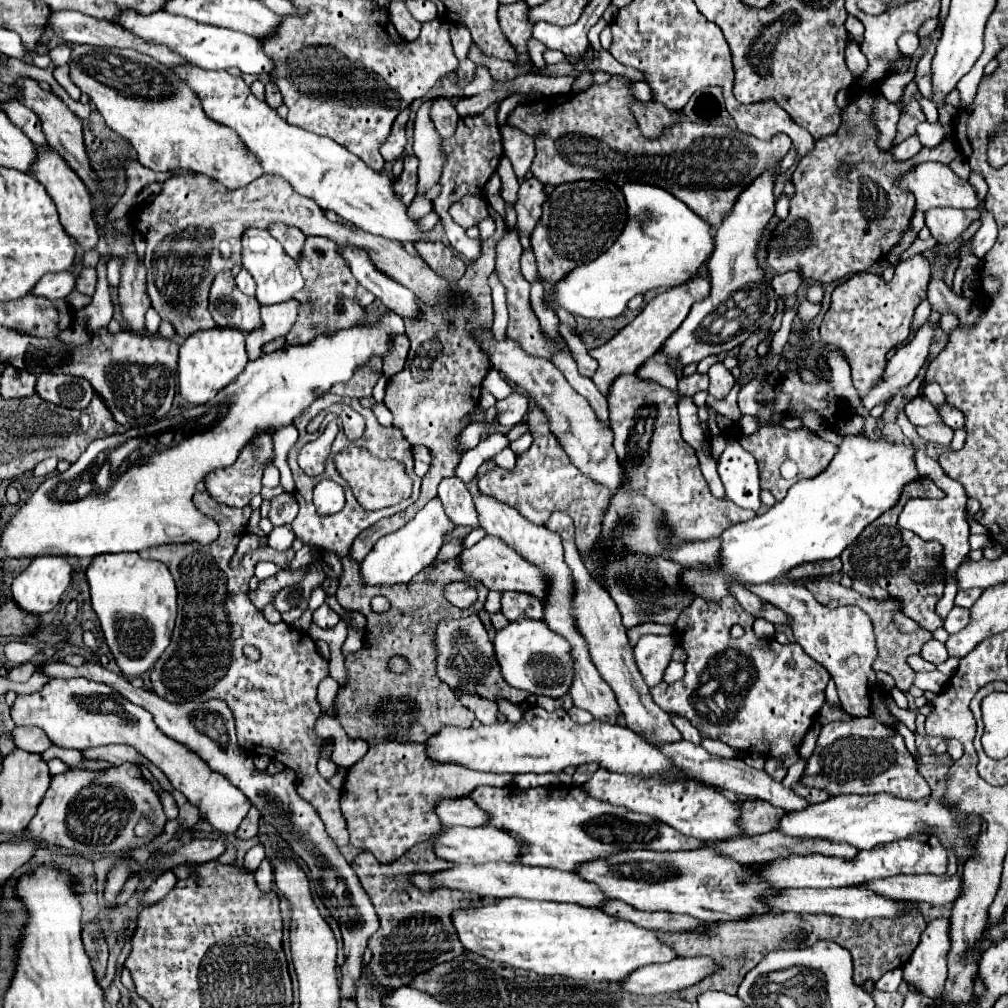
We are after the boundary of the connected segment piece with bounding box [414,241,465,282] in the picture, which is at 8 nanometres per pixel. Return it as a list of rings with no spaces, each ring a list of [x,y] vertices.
[[[419,241],[414,244],[419,256],[429,264],[429,268],[441,274],[445,280],[459,280],[465,274],[465,264],[441,242]]]

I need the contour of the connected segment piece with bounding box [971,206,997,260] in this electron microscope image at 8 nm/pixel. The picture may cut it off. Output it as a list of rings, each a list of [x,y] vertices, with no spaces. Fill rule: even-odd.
[[[979,206],[979,212],[981,212],[981,222],[983,224],[981,224],[979,232],[971,238],[971,252],[981,260],[997,240],[997,224],[981,206]]]

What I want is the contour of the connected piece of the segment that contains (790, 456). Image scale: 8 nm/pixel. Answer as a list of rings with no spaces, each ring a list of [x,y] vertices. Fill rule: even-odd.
[[[771,426],[771,428],[761,428],[753,436],[743,436],[739,428],[733,428],[731,434],[741,442],[741,446],[747,452],[753,454],[761,472],[761,488],[769,490],[777,498],[777,502],[785,498],[787,490],[795,482],[821,474],[829,466],[829,460],[833,460],[833,456],[837,454],[837,446],[823,442],[807,428],[791,432],[791,430],[785,430],[783,426]]]

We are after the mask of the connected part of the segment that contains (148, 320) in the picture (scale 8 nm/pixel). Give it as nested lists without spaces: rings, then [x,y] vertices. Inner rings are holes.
[[[149,308],[149,312],[145,314],[145,328],[147,328],[147,332],[149,332],[149,334],[157,334],[159,322],[161,322],[159,314],[157,314],[153,308]]]

